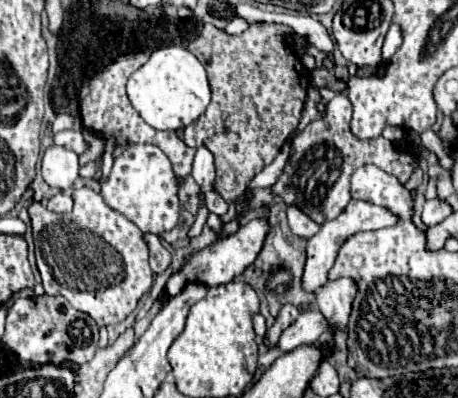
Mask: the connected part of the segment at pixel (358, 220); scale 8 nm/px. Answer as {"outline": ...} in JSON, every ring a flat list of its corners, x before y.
{"outline":[[352,199,348,203,348,207,336,219,324,223,320,227,320,231,314,237,308,239,308,247,306,247,308,259,306,259,306,269,304,269,304,289,306,291,316,291,316,289,320,289,328,281,328,271,332,269,332,265,336,261,336,255,338,255,338,249,340,249,342,241,346,241,354,233,382,229,382,227,392,227,396,223,398,223,398,215,392,213,390,209,380,207,380,205,372,205,372,203,366,203,366,201]]}

